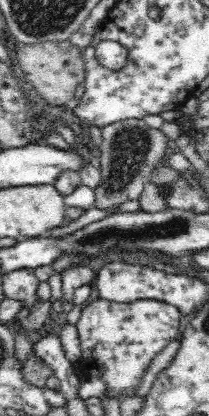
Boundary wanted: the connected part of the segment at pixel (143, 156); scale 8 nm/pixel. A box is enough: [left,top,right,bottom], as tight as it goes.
[94,119,169,209]

